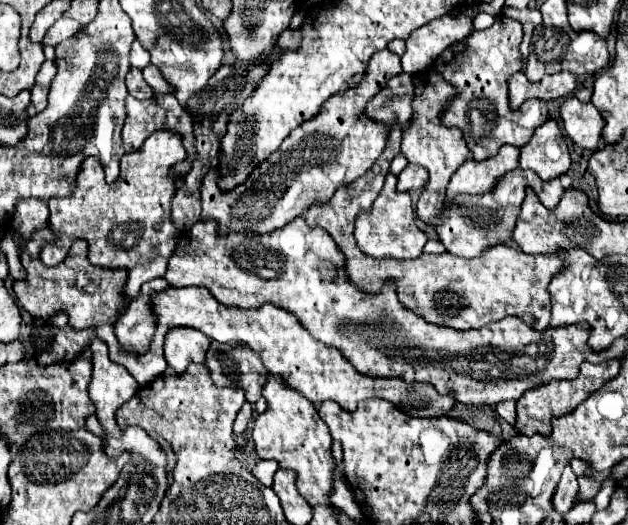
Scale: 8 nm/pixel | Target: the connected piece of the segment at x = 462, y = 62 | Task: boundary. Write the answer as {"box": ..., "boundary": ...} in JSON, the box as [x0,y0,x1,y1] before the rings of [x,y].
{"box":[435,16,549,160],"boundary":[[[497,16],[491,28],[473,32],[463,42],[449,46],[435,62],[435,70],[443,74],[443,78],[451,80],[459,90],[459,96],[451,100],[443,112],[441,122],[463,132],[463,138],[475,160],[495,156],[503,144],[513,144],[519,148],[525,146],[535,128],[549,118],[547,104],[539,100],[527,100],[519,110],[509,108],[507,80],[523,66],[519,52],[521,38],[523,28],[517,20]]]}

